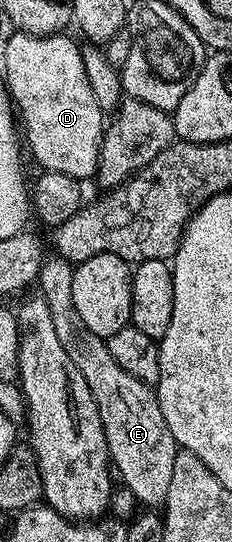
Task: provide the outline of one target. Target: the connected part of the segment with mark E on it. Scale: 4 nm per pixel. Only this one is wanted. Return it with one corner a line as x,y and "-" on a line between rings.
60,256
52,257
42,261
36,285
41,286
40,297
45,298
47,308
51,308
51,320
55,323
59,344
63,344
63,352
71,356
75,368
83,372
87,388
91,388
91,396
99,408
110,463
114,471
119,472
122,485
129,487
142,505
160,507
164,505
167,489
170,488
179,447
171,436
171,428
167,428
167,420
163,420
157,395
145,382
135,380
131,372
119,368
119,364
115,364
115,356
111,356
108,341
95,336
95,332
83,324
79,312
75,312
75,300
71,296
74,263

